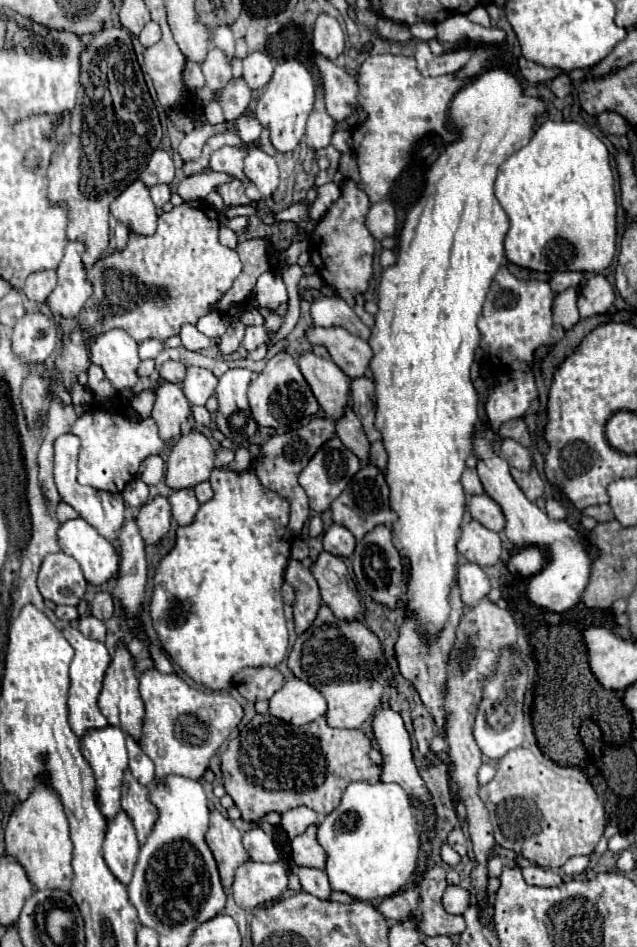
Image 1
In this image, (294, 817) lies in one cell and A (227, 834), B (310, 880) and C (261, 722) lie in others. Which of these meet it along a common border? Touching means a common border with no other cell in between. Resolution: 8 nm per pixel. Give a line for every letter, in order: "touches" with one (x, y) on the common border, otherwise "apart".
A: apart
B: apart
C: touches (304, 806)

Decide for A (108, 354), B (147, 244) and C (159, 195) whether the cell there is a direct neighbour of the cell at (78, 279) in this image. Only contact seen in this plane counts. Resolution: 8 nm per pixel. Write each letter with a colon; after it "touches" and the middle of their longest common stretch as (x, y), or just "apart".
A: apart
B: touches (91, 292)
C: apart

